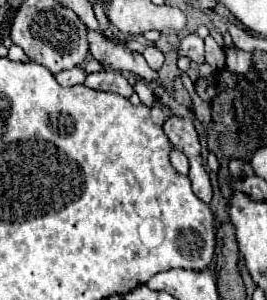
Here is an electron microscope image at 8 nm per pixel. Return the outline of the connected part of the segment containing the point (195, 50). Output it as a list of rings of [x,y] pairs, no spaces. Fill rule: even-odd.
[[[197,34],[185,36],[181,40],[179,54],[181,56],[187,56],[189,60],[195,60],[197,64],[203,64],[203,54],[205,54],[205,42],[203,42],[203,38],[199,38]]]

